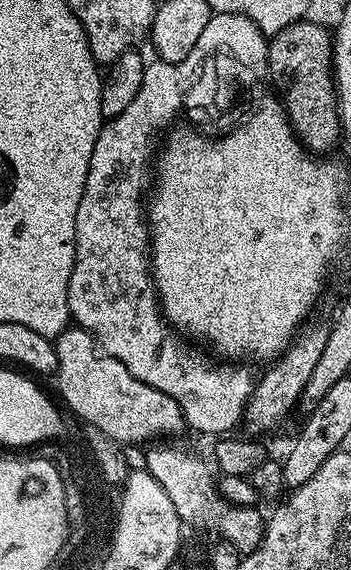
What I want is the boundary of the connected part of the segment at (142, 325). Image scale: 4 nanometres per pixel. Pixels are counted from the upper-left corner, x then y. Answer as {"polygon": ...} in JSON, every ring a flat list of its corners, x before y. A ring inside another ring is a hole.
{"polygon":[[160,60,148,61,143,67,143,79,141,80,141,89,137,91,137,96,133,96,132,102,125,108,125,112,121,112,121,116,109,118,99,127,99,135,97,136,97,144,93,144,93,156,89,160,89,172,85,176,85,188,81,196,81,204,77,208,77,220,75,221,75,263,73,264,73,272,69,280,69,312,73,319,74,325,80,330,88,330,94,336,96,342,99,343,102,353,109,358,121,360,121,364,125,364,125,368,129,368,129,372,133,376,137,376,137,380,141,380,145,384,149,384,153,388,157,388,157,392,165,392,165,396,169,396,173,400,177,400,177,404,183,410,183,420,188,427,191,426,195,430,200,430,203,434,223,434,226,430,231,430,235,425,240,425,243,417,244,406,247,398,250,396,253,387,253,378,247,374,242,374,239,370,229,370,223,368,218,370,215,366,210,366,199,355,189,350,178,337,163,338,164,319,161,317,161,307,157,301,157,291,153,281,153,275,149,269,149,258,145,251,149,246,149,230,145,225,145,206,144,201,145,190,143,194,143,181,149,178,149,162,147,166,147,138,151,138,155,134,158,126,163,126,178,110,184,109,183,91,177,86,177,76,173,63,167,63]]}

